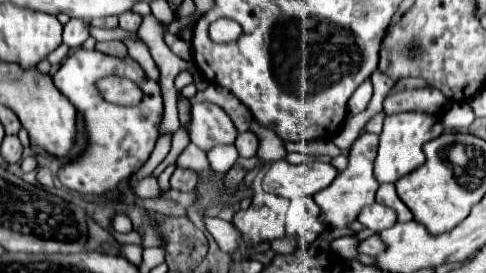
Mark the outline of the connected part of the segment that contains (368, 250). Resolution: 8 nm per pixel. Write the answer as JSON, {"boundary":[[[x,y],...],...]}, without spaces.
{"boundary":[[[370,235],[368,239],[358,241],[356,249],[358,249],[358,253],[364,253],[364,255],[372,255],[374,257],[374,255],[378,255],[384,249],[384,243],[382,243],[382,239],[378,235]]]}

